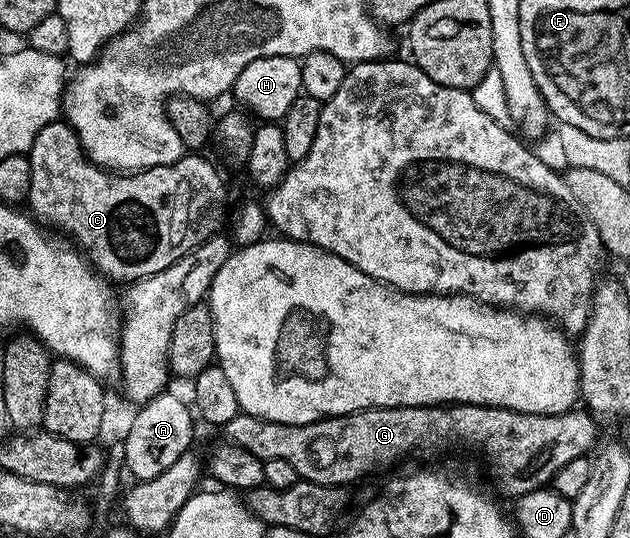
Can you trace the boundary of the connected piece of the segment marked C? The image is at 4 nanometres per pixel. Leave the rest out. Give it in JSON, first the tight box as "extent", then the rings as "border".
{"extent":[26,121,224,282],"border":[[[52,121],[34,139],[34,147],[26,154],[30,159],[30,195],[26,205],[41,226],[71,239],[88,258],[93,269],[109,282],[141,281],[158,271],[166,271],[185,257],[195,245],[219,234],[224,225],[224,181],[204,155],[185,155],[173,165],[142,169],[139,173],[121,175],[101,169],[89,161],[78,135],[67,121]]]}

